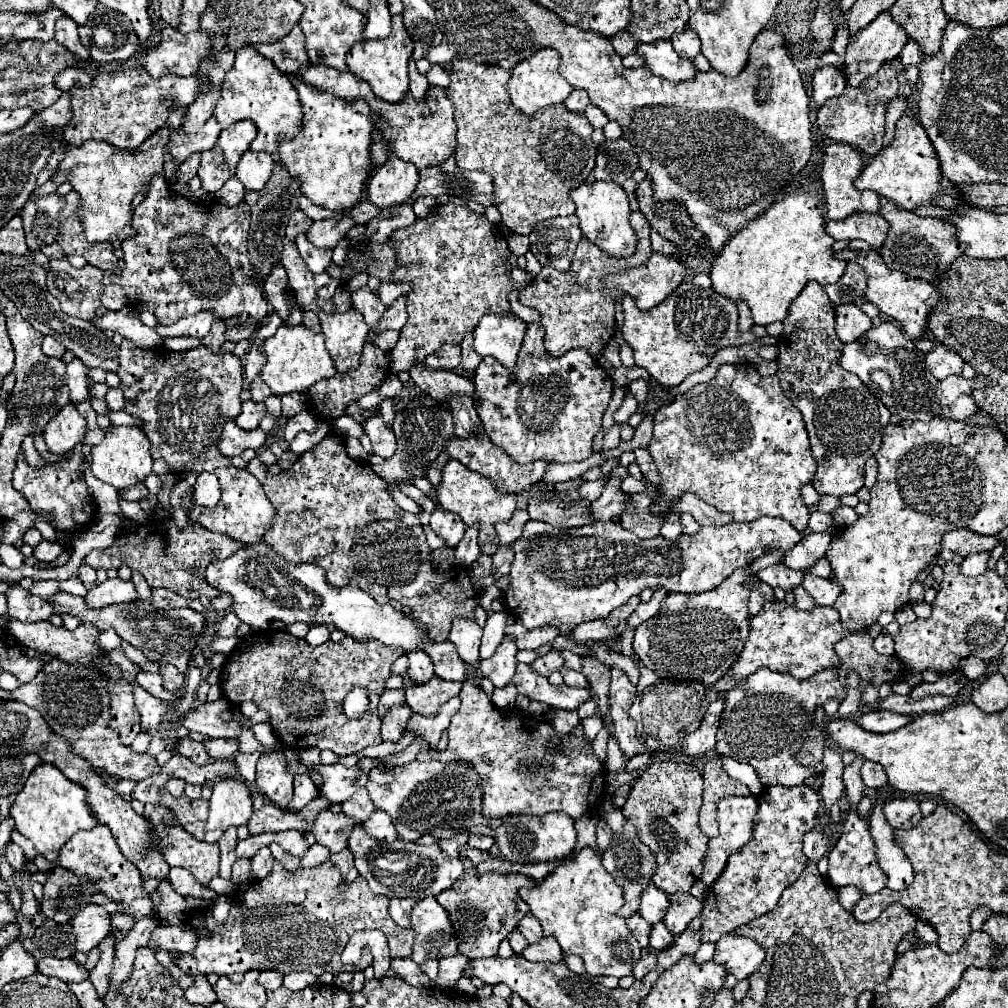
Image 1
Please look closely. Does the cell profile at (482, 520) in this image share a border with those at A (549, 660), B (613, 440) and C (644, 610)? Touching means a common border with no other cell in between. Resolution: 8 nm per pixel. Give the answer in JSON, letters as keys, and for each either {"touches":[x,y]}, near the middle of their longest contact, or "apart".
{"A":"apart","B":"apart","C":"apart"}

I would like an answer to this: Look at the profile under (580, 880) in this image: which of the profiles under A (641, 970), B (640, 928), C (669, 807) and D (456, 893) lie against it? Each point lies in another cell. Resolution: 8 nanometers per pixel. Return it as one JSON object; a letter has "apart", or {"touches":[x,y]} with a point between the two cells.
{"A":{"touches":[637,962]},"B":{"touches":[633,935]},"C":"apart","D":{"touches":[523,899]}}

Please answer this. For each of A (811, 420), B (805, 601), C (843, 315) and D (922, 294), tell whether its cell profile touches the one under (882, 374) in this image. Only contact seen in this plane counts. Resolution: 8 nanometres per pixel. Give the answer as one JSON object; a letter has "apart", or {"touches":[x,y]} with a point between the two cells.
{"A":{"touches":[862,382]},"B":"apart","C":{"touches":[860,336]},"D":{"touches":[905,334]}}

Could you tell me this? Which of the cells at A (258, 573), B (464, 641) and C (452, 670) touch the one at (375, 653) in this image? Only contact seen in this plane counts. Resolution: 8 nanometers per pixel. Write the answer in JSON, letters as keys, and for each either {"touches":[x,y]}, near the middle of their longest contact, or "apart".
{"A":{"touches":[377,641]},"B":"apart","C":"apart"}

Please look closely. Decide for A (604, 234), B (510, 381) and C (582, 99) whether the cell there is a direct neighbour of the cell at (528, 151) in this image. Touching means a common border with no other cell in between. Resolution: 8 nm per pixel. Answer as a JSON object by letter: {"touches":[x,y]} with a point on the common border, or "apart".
{"A":{"touches":[571,198]},"B":"apart","C":{"touches":[571,110]}}

